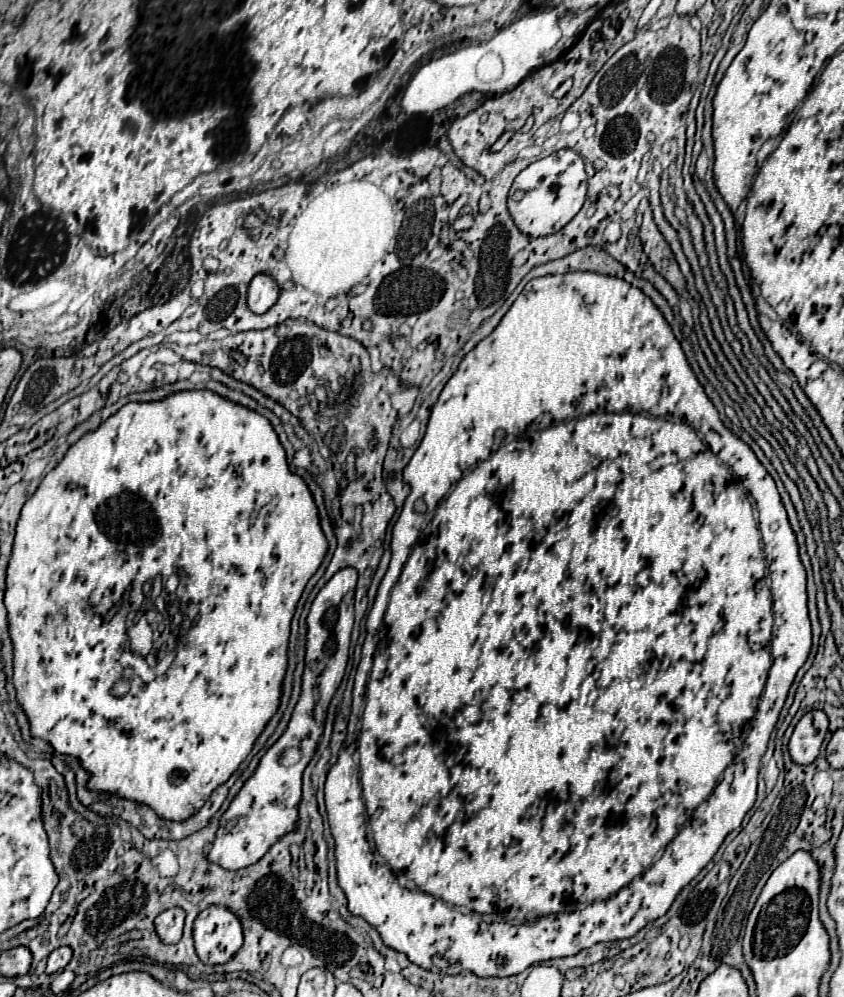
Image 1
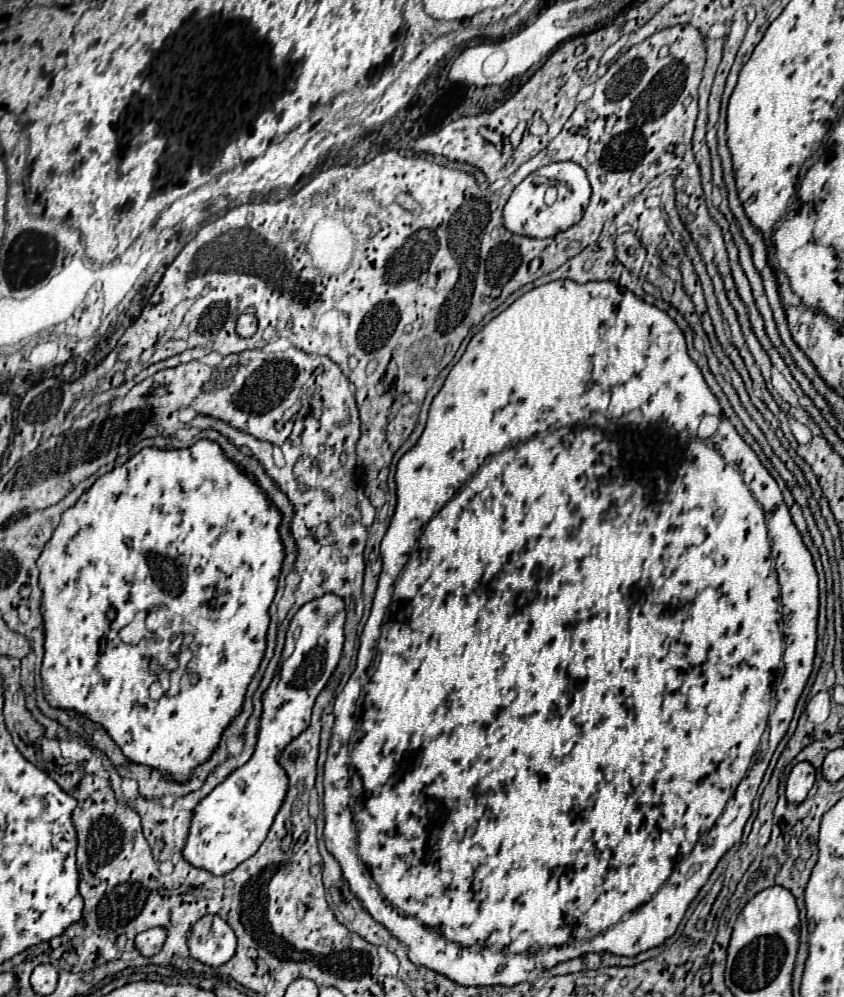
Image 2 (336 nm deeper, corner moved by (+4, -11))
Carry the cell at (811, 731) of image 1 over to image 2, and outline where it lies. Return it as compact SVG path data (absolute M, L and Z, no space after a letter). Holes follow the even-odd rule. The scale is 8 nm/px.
M800 762L792 768L786 782L786 800L788 804L800 804L806 800L810 788L814 786L814 768L808 762Z

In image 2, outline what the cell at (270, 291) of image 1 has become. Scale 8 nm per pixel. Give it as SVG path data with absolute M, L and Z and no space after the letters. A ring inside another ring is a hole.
M244 312L236 322L236 334L240 338L250 338L256 334L256 316L250 312Z

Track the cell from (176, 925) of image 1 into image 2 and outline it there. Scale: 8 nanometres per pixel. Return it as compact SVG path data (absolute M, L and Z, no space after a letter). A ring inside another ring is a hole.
M150 928L146 932L140 932L134 940L136 950L142 956L154 956L162 950L162 944L166 940L166 930L164 928Z

